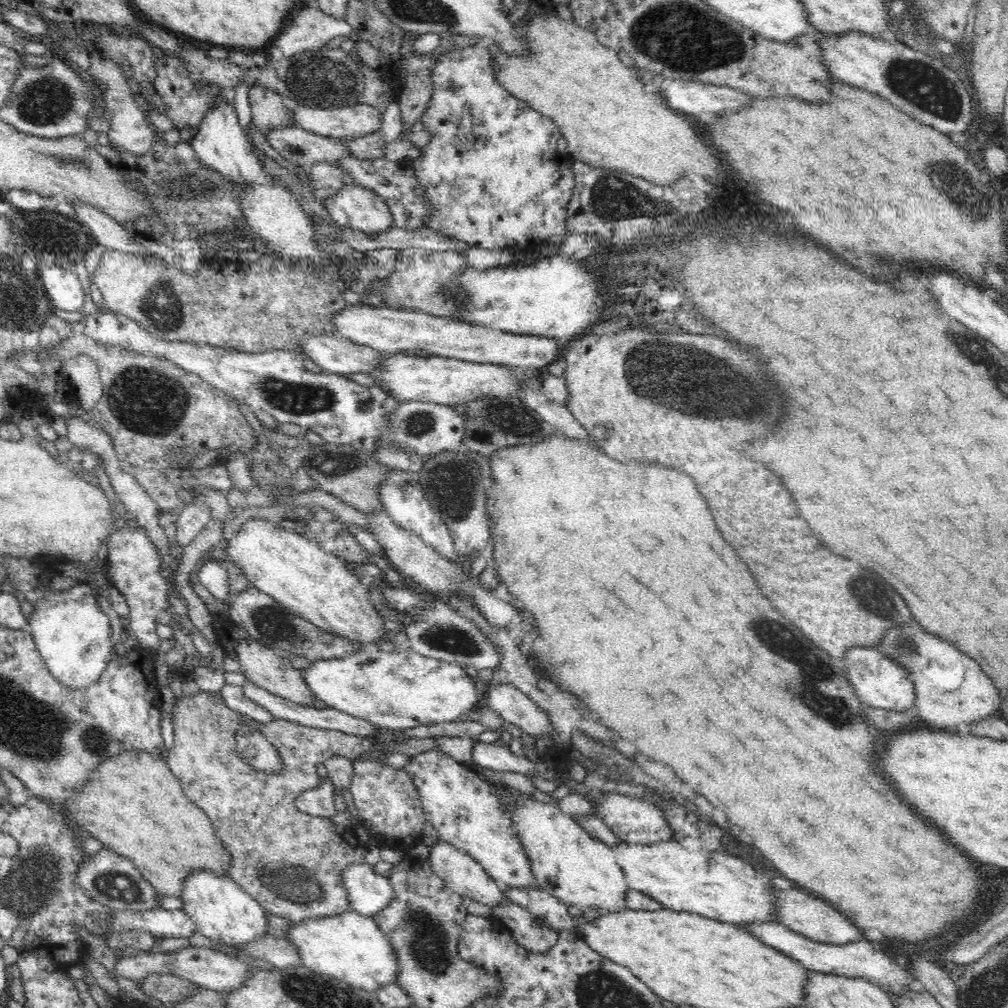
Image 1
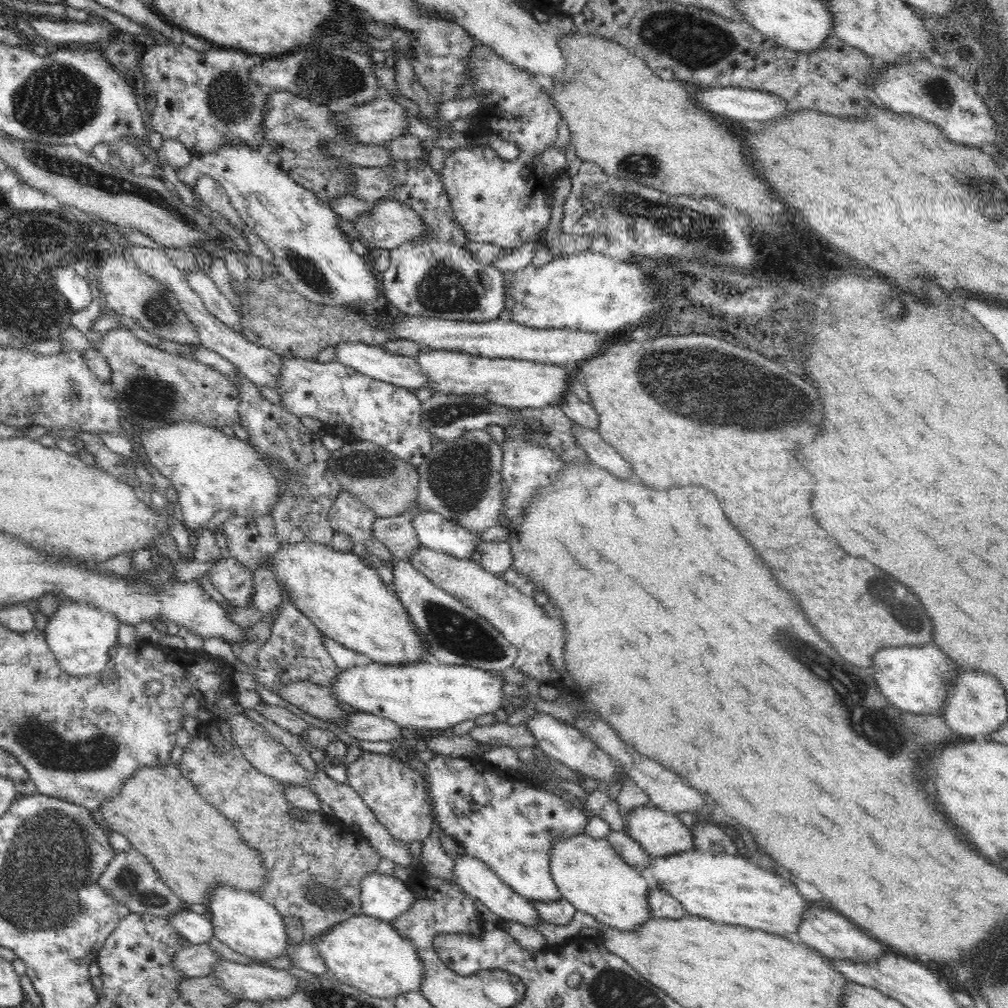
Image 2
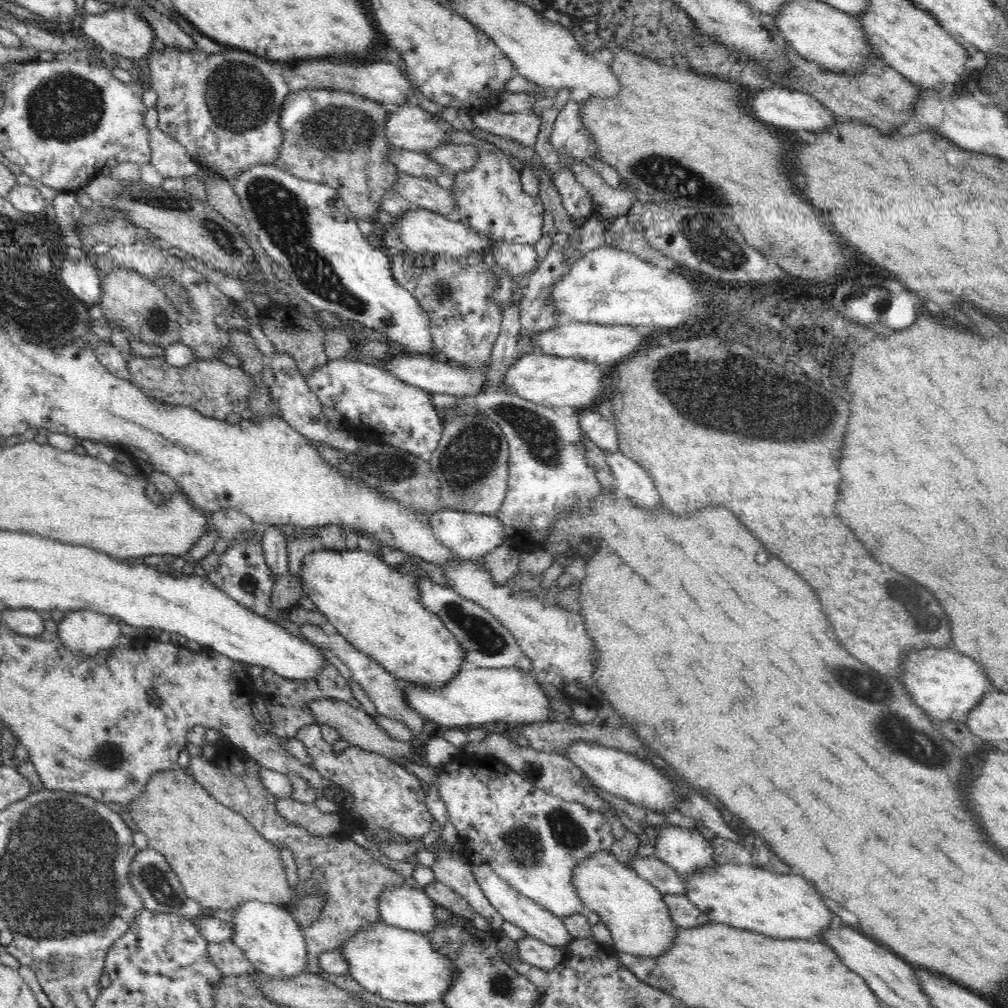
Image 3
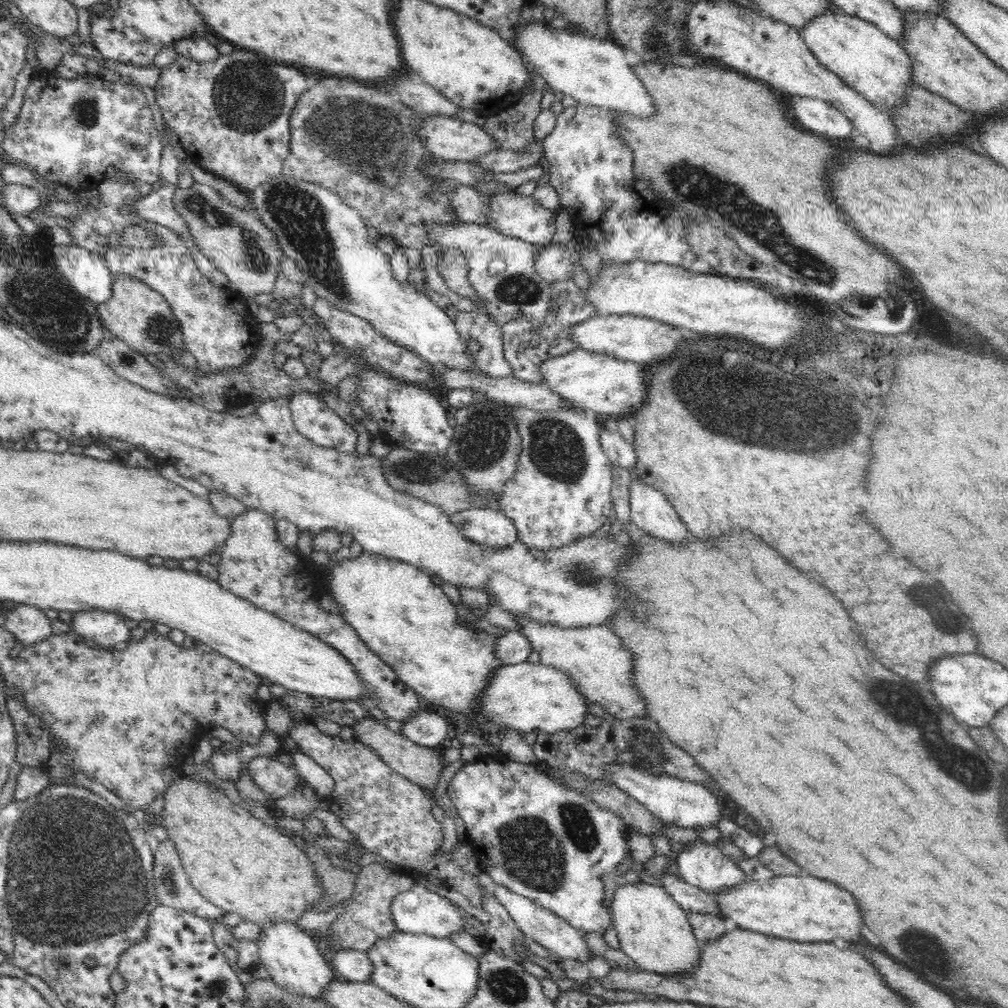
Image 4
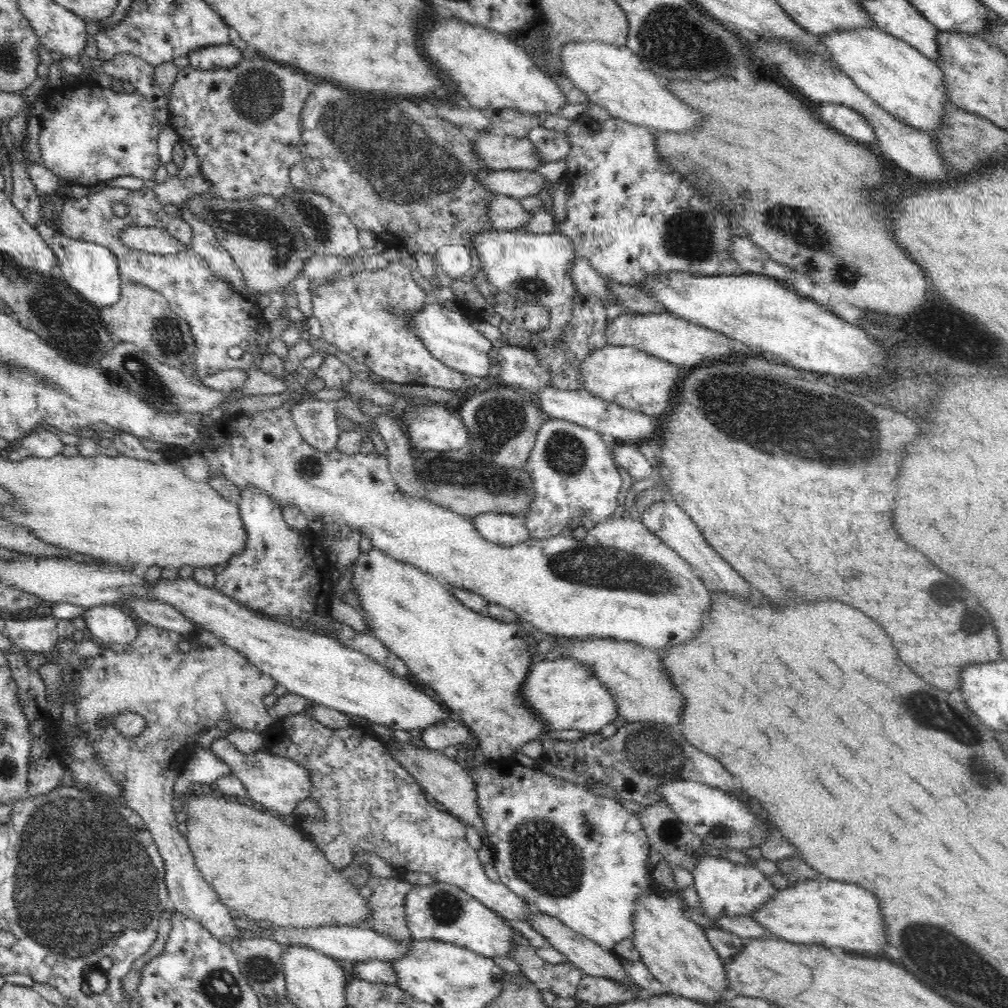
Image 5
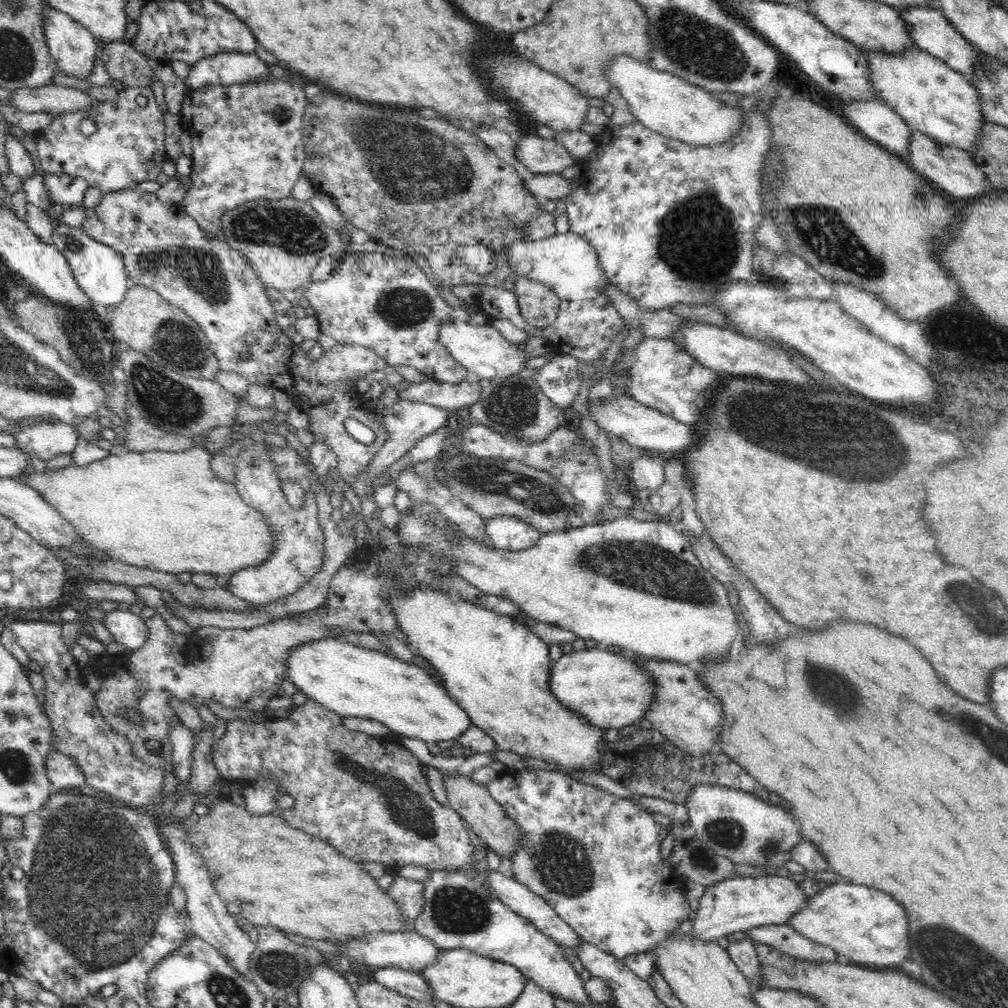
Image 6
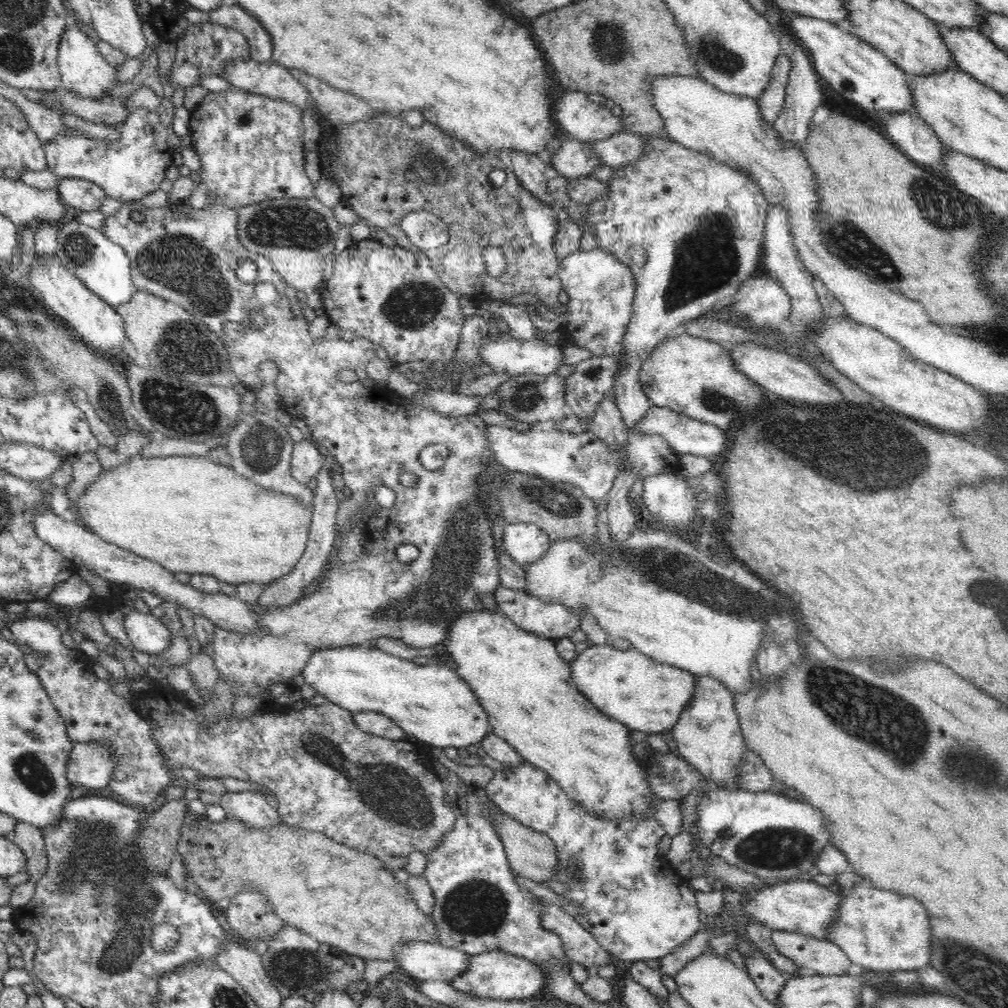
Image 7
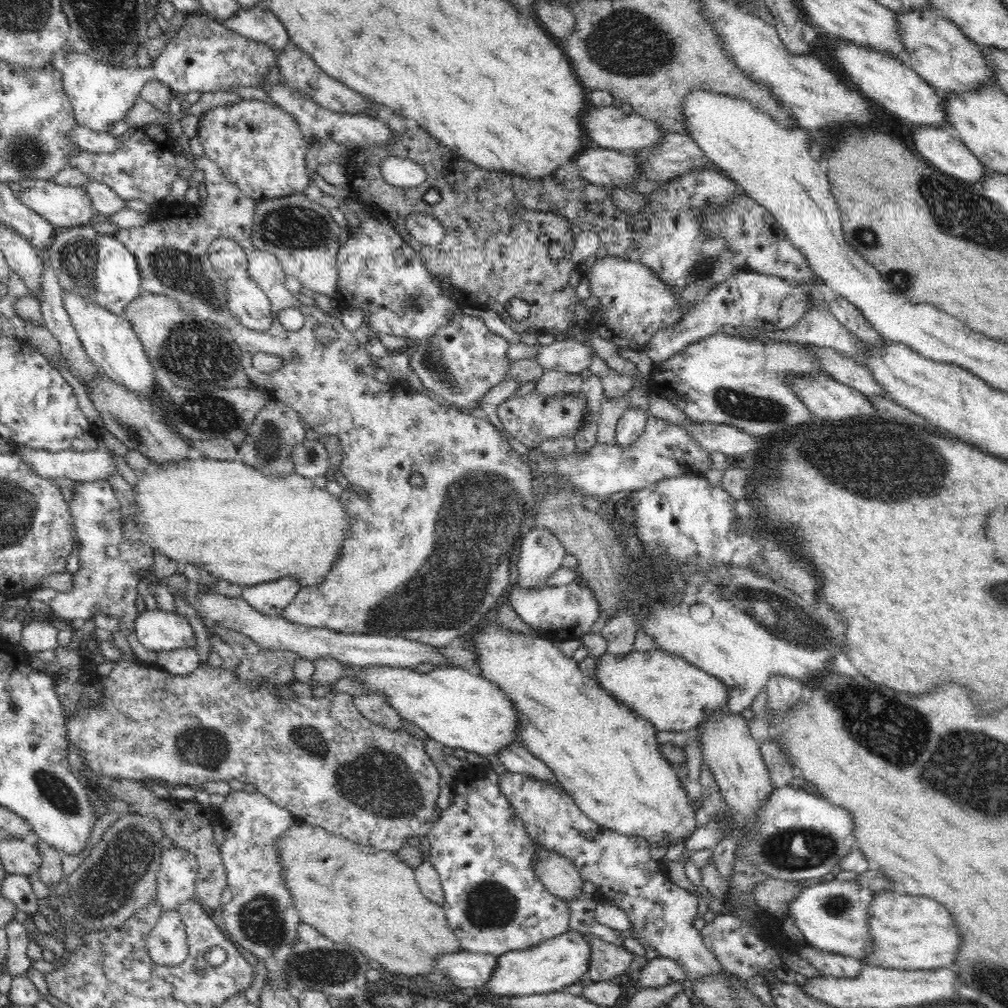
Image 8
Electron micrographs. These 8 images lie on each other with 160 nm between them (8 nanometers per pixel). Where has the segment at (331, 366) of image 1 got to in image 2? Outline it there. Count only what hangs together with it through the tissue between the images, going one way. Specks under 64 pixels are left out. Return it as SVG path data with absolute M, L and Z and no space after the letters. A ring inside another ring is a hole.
M342 342L336 345L334 361L342 362L344 366L366 376L405 389L429 386L429 380L419 368L415 357L388 354L384 347Z

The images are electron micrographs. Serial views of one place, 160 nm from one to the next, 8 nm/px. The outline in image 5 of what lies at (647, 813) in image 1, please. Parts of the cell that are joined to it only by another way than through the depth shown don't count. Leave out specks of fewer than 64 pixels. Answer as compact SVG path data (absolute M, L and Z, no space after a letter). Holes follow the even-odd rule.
M708 855L702 858L702 862L691 873L703 909L701 914L716 921L723 916L750 916L762 903L778 894L778 889L756 867L731 862L723 857Z

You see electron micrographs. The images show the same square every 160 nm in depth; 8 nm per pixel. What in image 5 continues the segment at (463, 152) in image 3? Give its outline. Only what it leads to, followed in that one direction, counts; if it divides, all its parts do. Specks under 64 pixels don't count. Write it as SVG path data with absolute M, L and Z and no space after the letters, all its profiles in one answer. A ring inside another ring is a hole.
M532 128L527 134L527 139L535 146L539 161L546 164L562 160L570 150L565 132L556 132L547 128Z

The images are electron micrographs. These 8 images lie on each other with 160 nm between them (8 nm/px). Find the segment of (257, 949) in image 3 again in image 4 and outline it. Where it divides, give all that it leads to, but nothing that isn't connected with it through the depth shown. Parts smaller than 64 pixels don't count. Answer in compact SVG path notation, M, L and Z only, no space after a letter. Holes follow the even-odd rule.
M270 919L263 925L262 932L254 941L258 947L259 961L266 967L273 981L287 991L321 1000L325 988L330 982L336 980L329 956L325 956L320 951L319 941L312 933L300 929L295 922Z

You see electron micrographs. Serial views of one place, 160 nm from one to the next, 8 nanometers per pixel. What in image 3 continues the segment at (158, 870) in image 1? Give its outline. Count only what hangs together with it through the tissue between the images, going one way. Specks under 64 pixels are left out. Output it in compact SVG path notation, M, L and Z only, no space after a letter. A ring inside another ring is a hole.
M174 768L154 774L146 790L127 803L128 815L134 818L136 828L140 828L150 842L150 848L159 852L180 878L186 896L194 899L208 911L222 908L234 910L240 903L258 901L291 909L294 893L286 878L286 868L280 859L280 850L258 836L258 832L238 813L220 804L212 795L192 779L187 770Z

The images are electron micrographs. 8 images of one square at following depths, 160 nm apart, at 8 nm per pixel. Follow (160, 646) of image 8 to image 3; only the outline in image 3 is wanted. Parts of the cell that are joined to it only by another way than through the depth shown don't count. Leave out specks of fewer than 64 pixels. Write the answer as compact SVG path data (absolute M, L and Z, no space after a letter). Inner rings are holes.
M88 609L65 611L56 633L77 658L96 656L100 650L116 649L117 640L123 634L115 618Z

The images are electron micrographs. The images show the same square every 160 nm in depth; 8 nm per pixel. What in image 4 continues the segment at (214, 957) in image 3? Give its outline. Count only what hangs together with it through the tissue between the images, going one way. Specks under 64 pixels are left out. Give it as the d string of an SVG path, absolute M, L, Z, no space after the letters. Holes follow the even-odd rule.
M223 922L213 924L212 930L216 946L227 956L228 964L244 985L254 979L270 977L266 967L259 961L255 941L234 938L230 927Z

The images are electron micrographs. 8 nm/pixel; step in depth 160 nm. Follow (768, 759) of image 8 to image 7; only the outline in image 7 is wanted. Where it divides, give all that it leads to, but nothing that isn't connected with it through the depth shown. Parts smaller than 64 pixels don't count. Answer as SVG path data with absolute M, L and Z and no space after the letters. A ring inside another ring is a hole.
M751 751L744 754L740 760L740 776L738 777L738 787L744 791L765 792L770 791L774 784L772 774L766 770L762 760L754 756Z

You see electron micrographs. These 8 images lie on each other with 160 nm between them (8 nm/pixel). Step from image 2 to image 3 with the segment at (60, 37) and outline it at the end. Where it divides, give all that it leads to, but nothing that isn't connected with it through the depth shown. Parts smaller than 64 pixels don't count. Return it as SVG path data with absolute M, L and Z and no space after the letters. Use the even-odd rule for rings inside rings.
M122 6L122 8L110 7L105 13L95 15L85 13L74 24L70 32L81 34L92 44L98 44L115 58L124 57L131 60L133 58L136 60L146 58L152 52L152 41L155 35L151 24L129 6Z

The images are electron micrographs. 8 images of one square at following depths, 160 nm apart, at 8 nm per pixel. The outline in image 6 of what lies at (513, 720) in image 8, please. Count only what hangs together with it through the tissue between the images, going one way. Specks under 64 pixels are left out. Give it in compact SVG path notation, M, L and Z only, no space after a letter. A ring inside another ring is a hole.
M334 637L295 646L289 653L285 677L303 695L342 717L375 720L398 735L443 746L472 725L471 718L447 693L443 683L424 667L418 667L418 662L407 663Z

